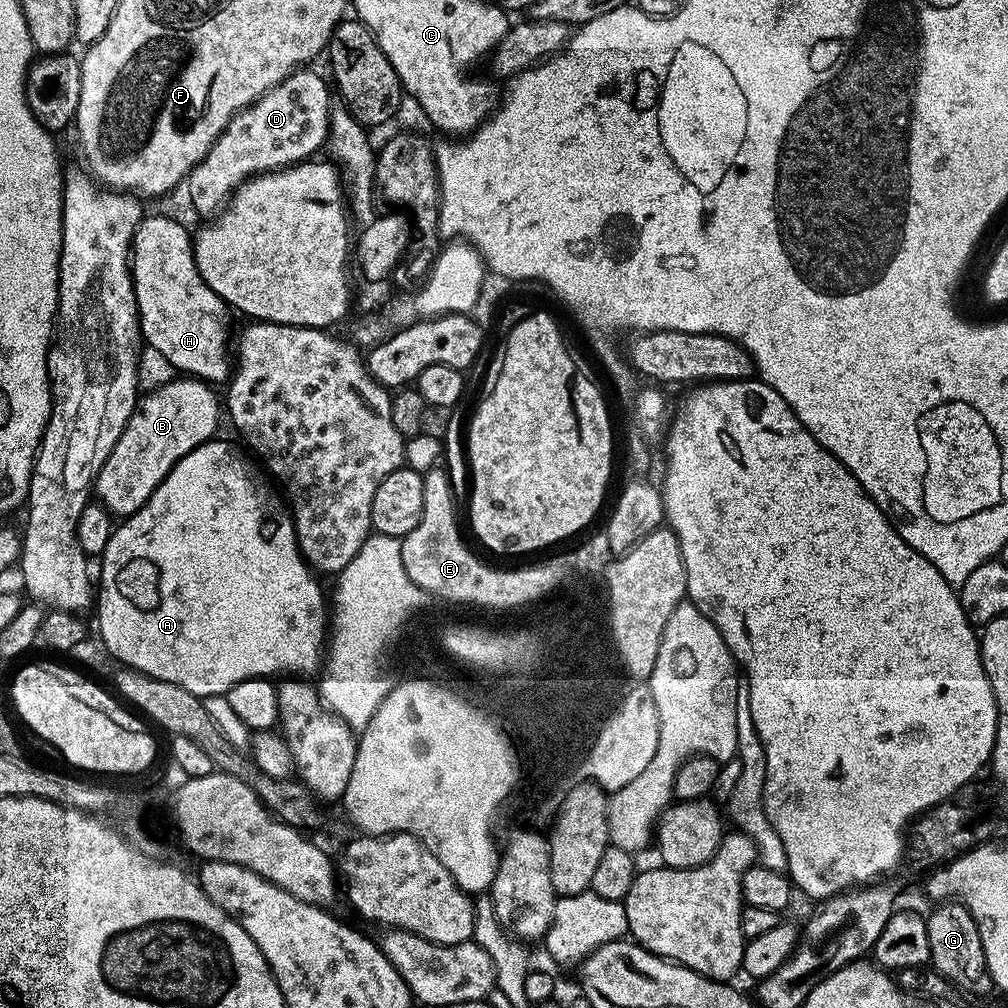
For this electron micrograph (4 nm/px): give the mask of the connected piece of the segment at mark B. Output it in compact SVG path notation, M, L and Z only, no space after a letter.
M176 378L161 388L156 388L148 397L141 399L136 405L136 411L128 420L128 426L124 429L122 438L110 450L110 458L102 466L102 470L96 475L94 496L97 501L103 503L109 513L116 518L132 516L154 494L154 490L170 474L172 467L181 460L190 450L202 446L207 440L217 435L216 427L222 420L222 400L215 396L213 385L195 378Z

